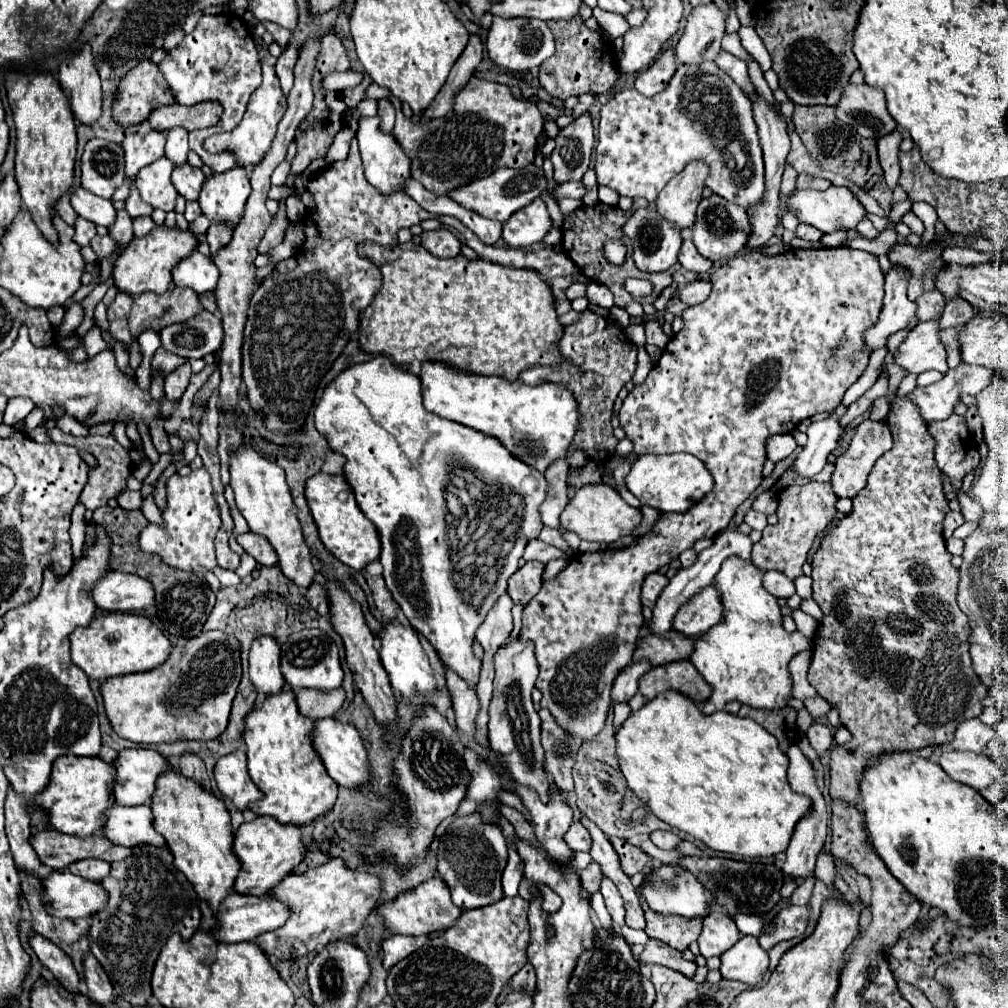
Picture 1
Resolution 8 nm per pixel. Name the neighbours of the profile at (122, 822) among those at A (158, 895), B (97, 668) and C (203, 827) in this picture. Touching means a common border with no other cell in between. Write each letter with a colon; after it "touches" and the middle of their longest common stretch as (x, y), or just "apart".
A: touches (148, 843)
B: apart
C: touches (154, 826)

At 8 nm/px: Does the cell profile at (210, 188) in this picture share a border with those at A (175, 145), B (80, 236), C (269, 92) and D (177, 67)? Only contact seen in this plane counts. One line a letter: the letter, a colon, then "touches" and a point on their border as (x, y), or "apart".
A: apart
B: apart
C: touches (242, 167)
D: touches (225, 171)

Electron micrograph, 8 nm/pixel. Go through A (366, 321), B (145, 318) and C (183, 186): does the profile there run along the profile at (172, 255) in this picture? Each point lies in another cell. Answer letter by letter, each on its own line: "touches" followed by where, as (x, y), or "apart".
A: apart
B: touches (153, 292)
C: apart

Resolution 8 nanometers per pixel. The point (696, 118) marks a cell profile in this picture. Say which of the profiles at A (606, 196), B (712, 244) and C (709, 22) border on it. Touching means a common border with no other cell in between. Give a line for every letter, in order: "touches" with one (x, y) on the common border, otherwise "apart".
A: touches (611, 188)
B: touches (728, 200)
C: touches (695, 63)

